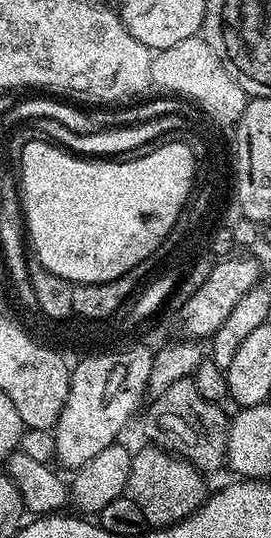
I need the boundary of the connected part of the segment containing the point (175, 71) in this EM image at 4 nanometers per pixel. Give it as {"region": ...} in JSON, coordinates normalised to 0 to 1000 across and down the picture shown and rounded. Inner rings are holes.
{"region":[[[723,67],[697,74],[668,74],[605,93],[576,93],[561,115],[572,119],[557,128],[572,151],[598,164],[616,160],[624,167],[664,167],[661,182],[734,182],[753,197],[823,219],[882,219],[904,208],[919,178],[875,156],[841,125],[815,119],[815,104],[801,104],[801,97],[771,89],[760,71]]]}

